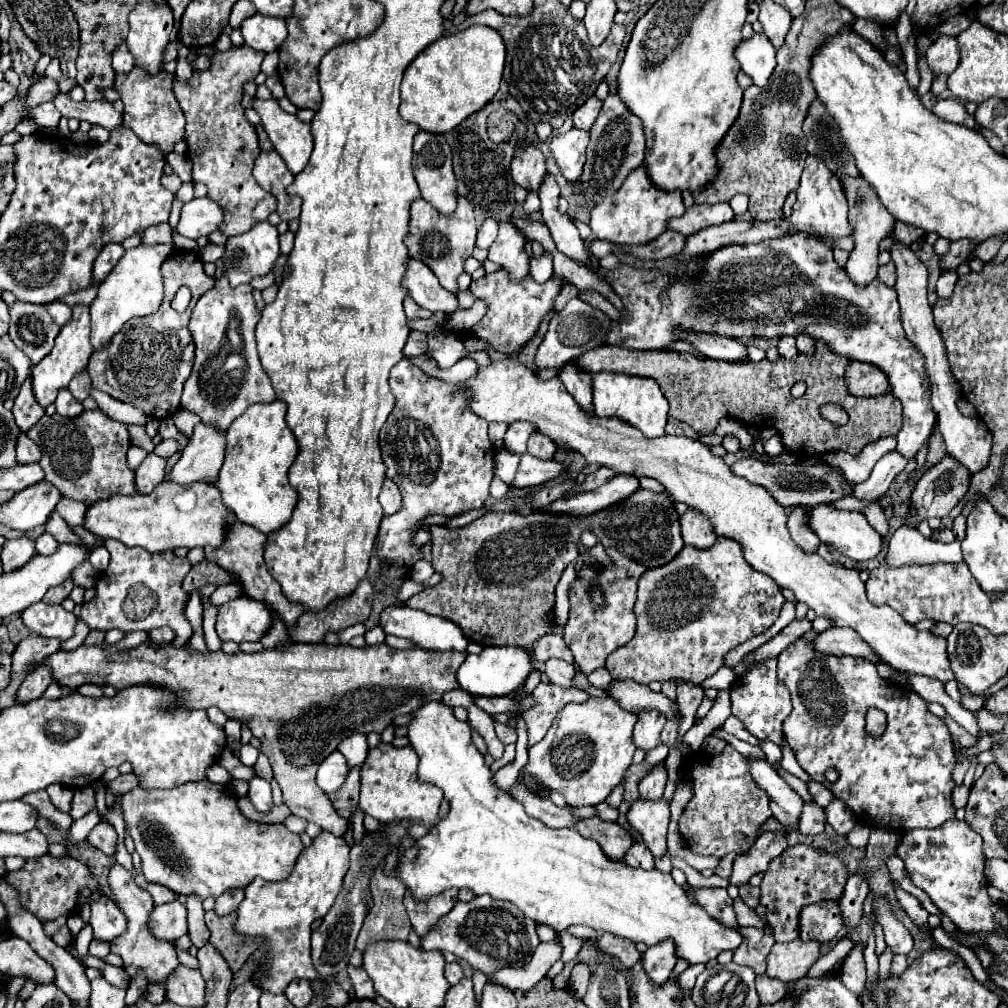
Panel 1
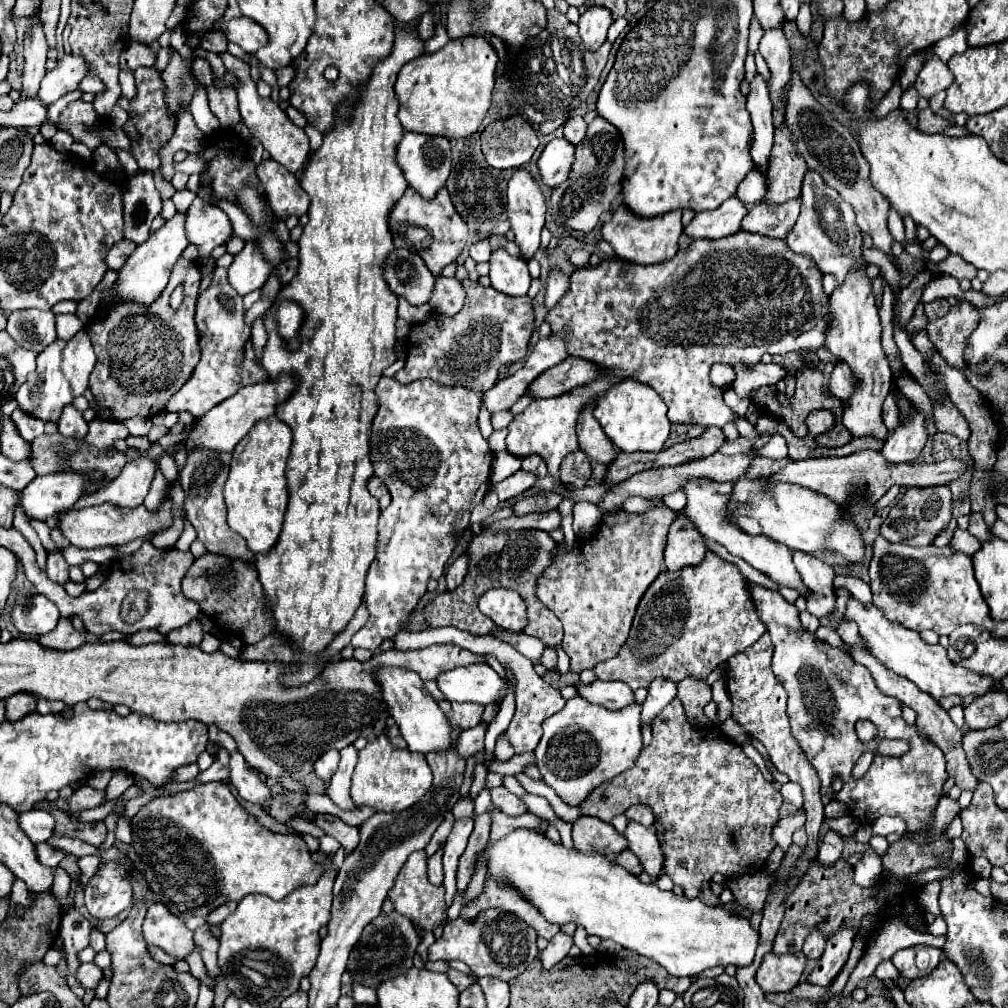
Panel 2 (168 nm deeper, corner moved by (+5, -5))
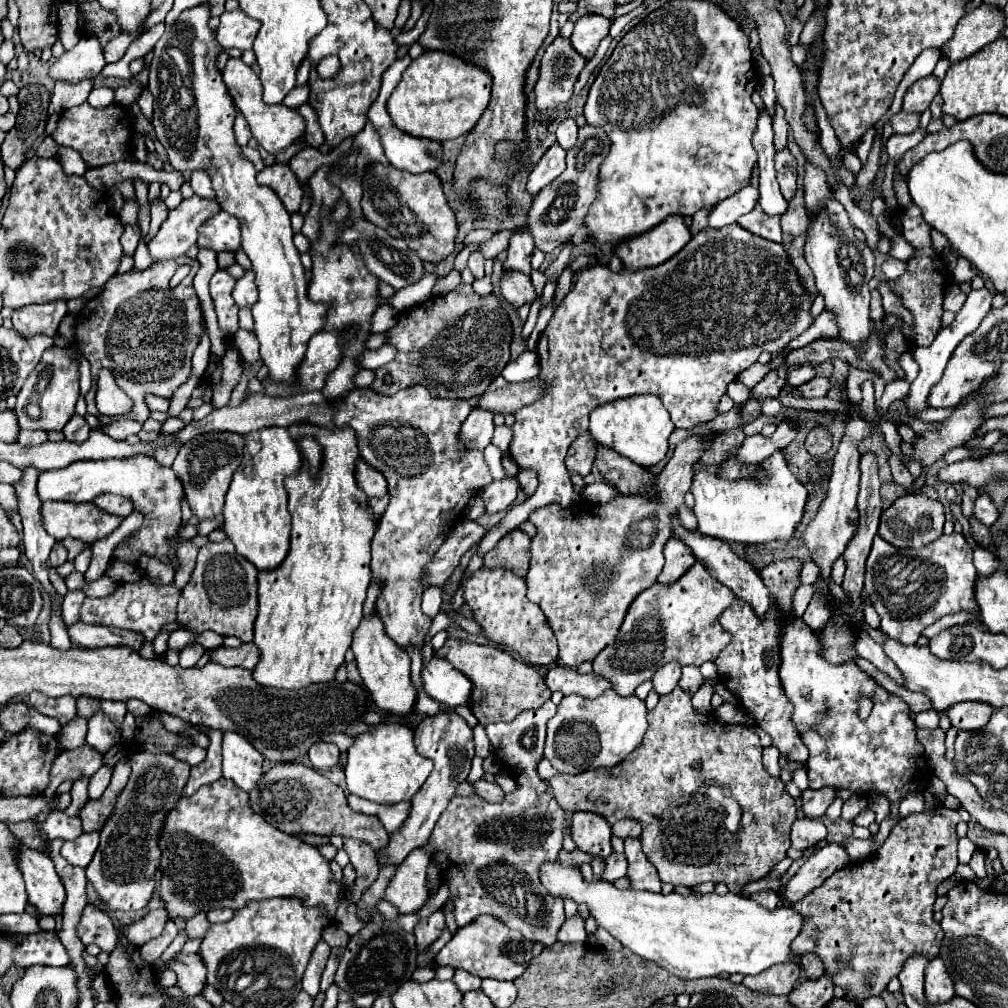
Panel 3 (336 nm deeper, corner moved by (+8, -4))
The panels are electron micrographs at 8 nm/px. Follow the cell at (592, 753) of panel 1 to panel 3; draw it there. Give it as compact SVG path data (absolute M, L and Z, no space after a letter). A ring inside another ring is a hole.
M606 691L596 699L568 695L560 701L558 713L548 721L544 757L558 773L582 773L588 769L614 767L624 761L646 733L646 705L636 695L622 697L616 691Z

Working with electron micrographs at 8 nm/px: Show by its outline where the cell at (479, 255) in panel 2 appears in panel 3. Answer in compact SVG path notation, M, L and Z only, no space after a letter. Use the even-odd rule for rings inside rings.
M474 251L468 259L468 269L472 271L472 275L478 279L478 277L484 277L484 255L480 255L480 251Z

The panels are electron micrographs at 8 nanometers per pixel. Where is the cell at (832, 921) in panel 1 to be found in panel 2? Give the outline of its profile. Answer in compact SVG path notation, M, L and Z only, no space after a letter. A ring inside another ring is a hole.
M811 932L811 938L807 938L805 944L803 944L803 954L809 960L819 960L821 954L823 954L823 950L825 950L823 936L819 936L819 932Z

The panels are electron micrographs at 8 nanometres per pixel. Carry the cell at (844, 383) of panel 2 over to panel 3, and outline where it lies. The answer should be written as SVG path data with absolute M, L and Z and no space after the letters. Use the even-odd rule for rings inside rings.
M814 377L812 381L800 385L798 389L804 397L826 397L828 391L832 389L832 383L828 381L828 377Z

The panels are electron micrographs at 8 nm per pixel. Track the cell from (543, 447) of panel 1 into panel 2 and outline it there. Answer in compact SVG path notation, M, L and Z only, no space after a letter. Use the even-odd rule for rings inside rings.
M527 456L527 458L523 458L521 470L531 472L531 474L535 474L535 476L539 476L539 478L547 476L547 466L543 464L543 460L539 460L539 456Z

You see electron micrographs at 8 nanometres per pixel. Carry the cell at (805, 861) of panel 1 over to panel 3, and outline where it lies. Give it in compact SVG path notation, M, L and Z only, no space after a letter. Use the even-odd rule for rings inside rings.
M940 807L936 811L912 813L900 819L884 841L882 849L875 858L860 863L850 863L838 869L832 877L828 877L820 887L812 889L804 899L792 903L794 911L804 915L804 927L800 935L792 941L792 953L802 955L806 951L816 953L824 969L834 979L834 985L844 987L846 997L860 1003L870 995L880 995L888 981L896 977L902 969L902 963L912 953L924 953L936 957L940 951L940 941L944 931L938 921L932 917L932 905L936 901L936 887L950 875L954 875L958 857L956 857L956 823L960 821L958 813L948 807Z

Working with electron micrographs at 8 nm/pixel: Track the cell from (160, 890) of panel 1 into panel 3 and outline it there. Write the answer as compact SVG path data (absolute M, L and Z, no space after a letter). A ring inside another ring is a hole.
M33 820L20 823L7 823L13 835L28 848L39 850L45 846L45 842L39 836Z

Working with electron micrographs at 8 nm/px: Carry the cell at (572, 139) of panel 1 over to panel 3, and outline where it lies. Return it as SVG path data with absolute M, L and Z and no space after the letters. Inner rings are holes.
M554 143L544 155L542 159L534 165L530 177L528 177L528 191L532 195L538 195L550 181L554 181L564 169L566 169L566 163L564 163L564 157L566 157L566 151Z

